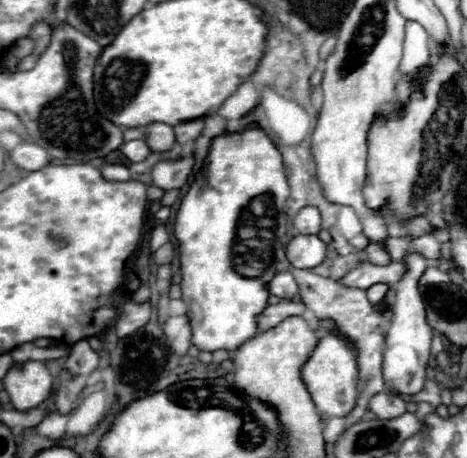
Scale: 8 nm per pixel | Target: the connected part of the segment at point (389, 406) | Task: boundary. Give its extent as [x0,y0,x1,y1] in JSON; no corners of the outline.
[368,392,406,418]

